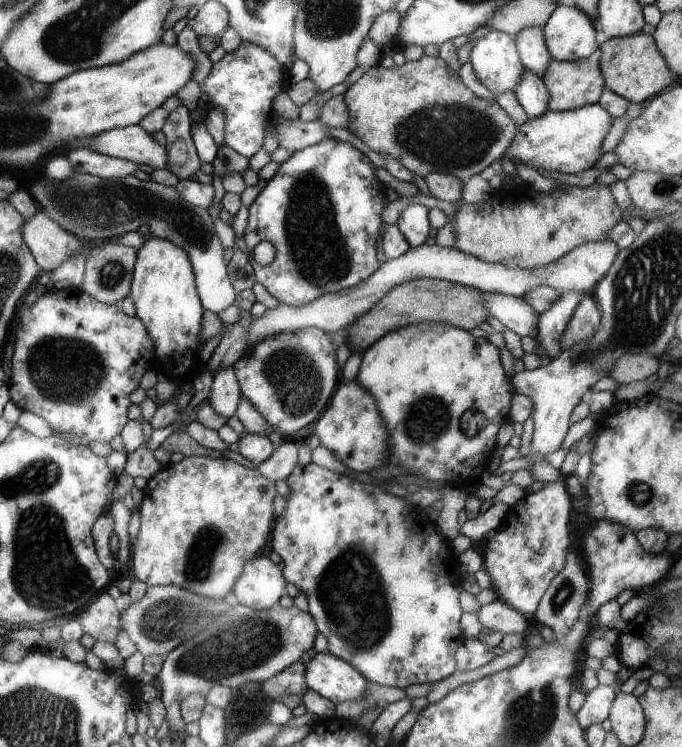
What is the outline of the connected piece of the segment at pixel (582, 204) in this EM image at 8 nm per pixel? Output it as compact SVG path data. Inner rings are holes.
M597 181L589 187L572 185L548 194L536 192L532 200L517 196L514 204L515 207L499 206L493 210L491 198L477 205L462 204L454 216L456 244L453 247L484 262L534 270L562 259L583 244L608 240L607 233L623 215L610 187Z

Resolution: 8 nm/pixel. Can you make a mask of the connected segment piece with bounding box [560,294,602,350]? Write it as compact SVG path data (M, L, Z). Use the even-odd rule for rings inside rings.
M585 295L574 310L572 318L568 321L564 336L562 336L562 350L568 346L574 346L578 342L590 340L598 330L600 330L600 322L602 320L602 309L598 306L595 298Z

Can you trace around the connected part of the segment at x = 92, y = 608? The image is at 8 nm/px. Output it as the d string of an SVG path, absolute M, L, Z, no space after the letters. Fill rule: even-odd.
M105 590L97 596L84 612L78 614L78 619L85 634L94 640L116 643L116 638L123 628L122 614L118 611L114 598Z

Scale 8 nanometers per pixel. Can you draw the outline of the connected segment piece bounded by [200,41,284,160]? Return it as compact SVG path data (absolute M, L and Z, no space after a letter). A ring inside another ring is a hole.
M242 41L240 46L231 53L227 53L219 62L212 65L212 70L208 74L208 78L202 82L201 92L210 96L210 102L214 107L222 108L224 112L224 142L237 152L242 160L252 158L264 144L264 137L267 135L267 121L270 116L273 116L272 104L274 98L282 92L284 86L284 72L282 72L282 64L276 60L276 56L268 52L267 48L250 42Z

